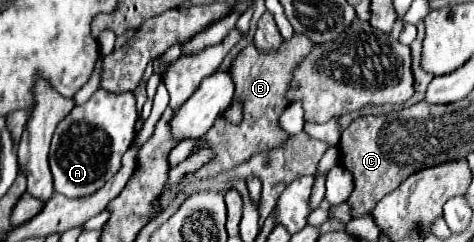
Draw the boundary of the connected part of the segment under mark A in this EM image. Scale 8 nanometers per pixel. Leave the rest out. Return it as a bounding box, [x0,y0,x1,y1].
[50,88,138,198]

